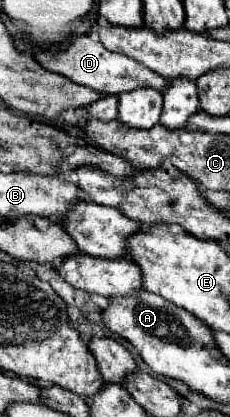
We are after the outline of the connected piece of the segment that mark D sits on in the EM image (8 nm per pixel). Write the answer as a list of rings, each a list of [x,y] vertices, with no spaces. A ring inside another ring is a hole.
[[[85,34],[85,36],[75,38],[61,52],[39,50],[35,58],[49,72],[61,74],[61,76],[73,80],[75,84],[99,90],[103,94],[123,94],[123,92],[131,92],[135,88],[153,88],[153,90],[165,92],[171,84],[167,78],[151,72],[149,68],[143,68],[143,64],[139,64],[139,62],[135,62],[135,60],[123,56],[123,54],[115,54],[115,52],[107,50],[99,40],[95,40],[95,34]]]

